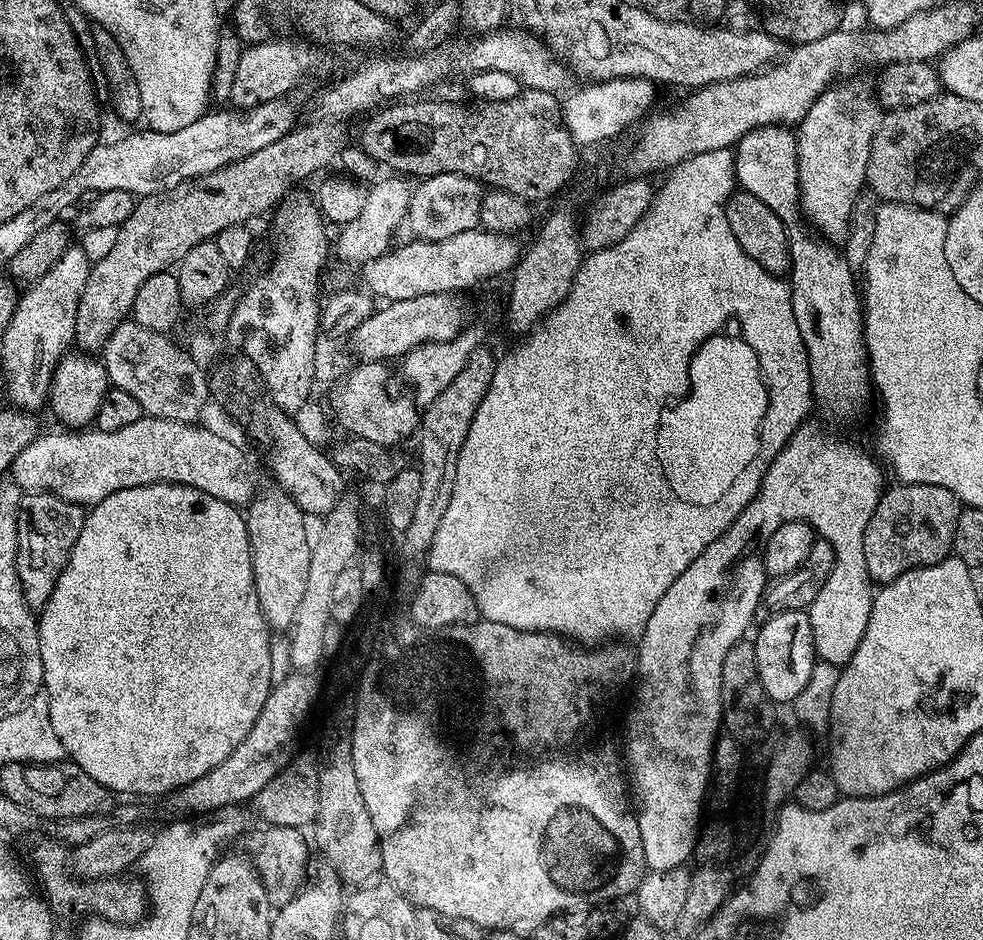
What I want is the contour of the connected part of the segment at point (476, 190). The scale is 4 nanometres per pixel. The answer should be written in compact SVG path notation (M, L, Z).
M457 172L421 179L415 185L408 207L407 227L412 227L411 235L417 240L454 238L454 234L462 234L479 225L480 203L483 197L480 181Z

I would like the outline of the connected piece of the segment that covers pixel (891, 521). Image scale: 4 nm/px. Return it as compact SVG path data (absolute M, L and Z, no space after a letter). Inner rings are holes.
M899 482L893 485L881 496L864 535L866 570L870 570L870 578L880 586L915 568L934 566L948 559L962 507L960 499L946 486Z

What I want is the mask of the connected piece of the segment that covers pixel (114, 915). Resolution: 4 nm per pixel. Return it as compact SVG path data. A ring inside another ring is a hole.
M49 838L49 840L42 841L32 852L32 864L36 867L37 878L40 879L41 885L39 884L39 887L46 897L47 903L57 913L68 912L71 910L72 904L77 903L76 908L80 912L89 908L92 914L95 914L99 919L114 920L122 924L139 921L145 915L150 904L150 897L143 879L137 878L135 875L132 877L132 874L121 874L91 882L67 880L64 877L64 864L66 868L66 852L64 856L64 851L66 848L61 841ZM75 882L80 884L75 884Z

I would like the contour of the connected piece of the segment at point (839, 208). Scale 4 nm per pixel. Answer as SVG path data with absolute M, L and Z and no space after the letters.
M856 78L841 79L825 90L802 118L796 138L800 211L829 242L847 237L854 202L866 188L866 166L882 123L882 105L873 81L852 79Z

